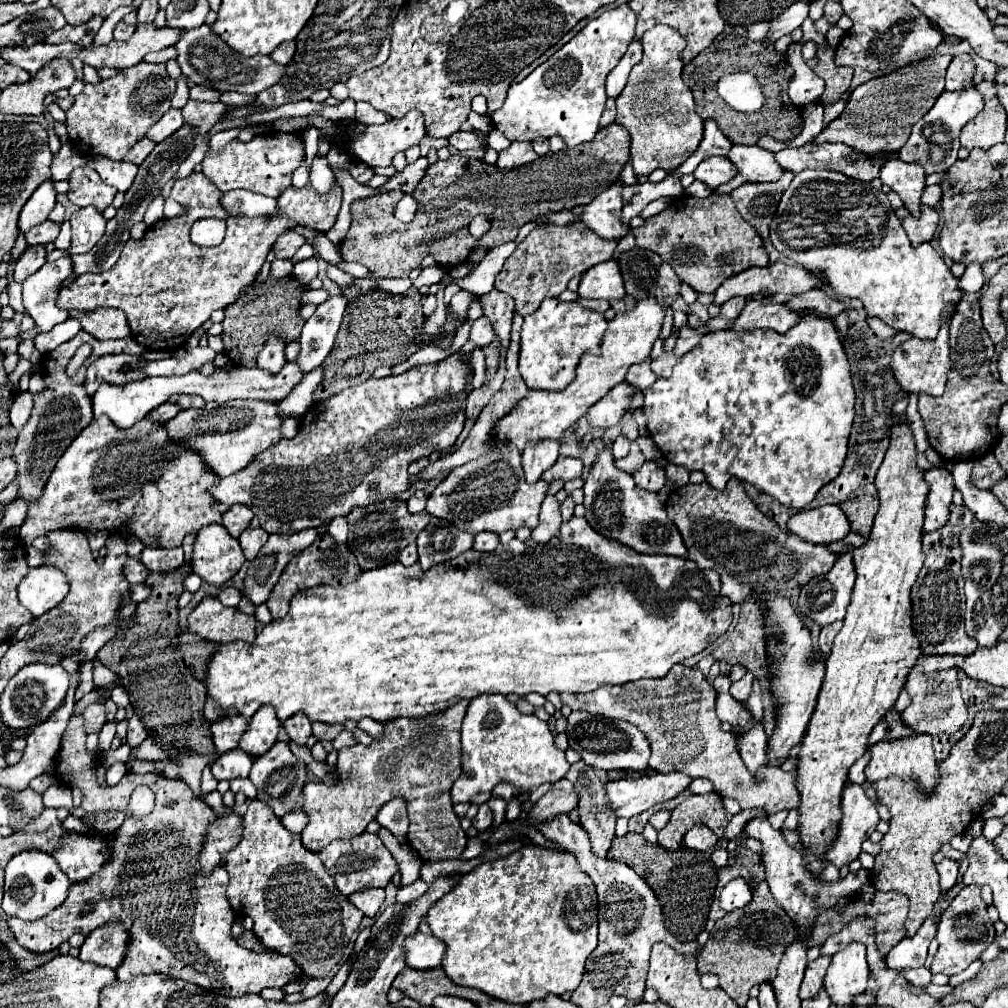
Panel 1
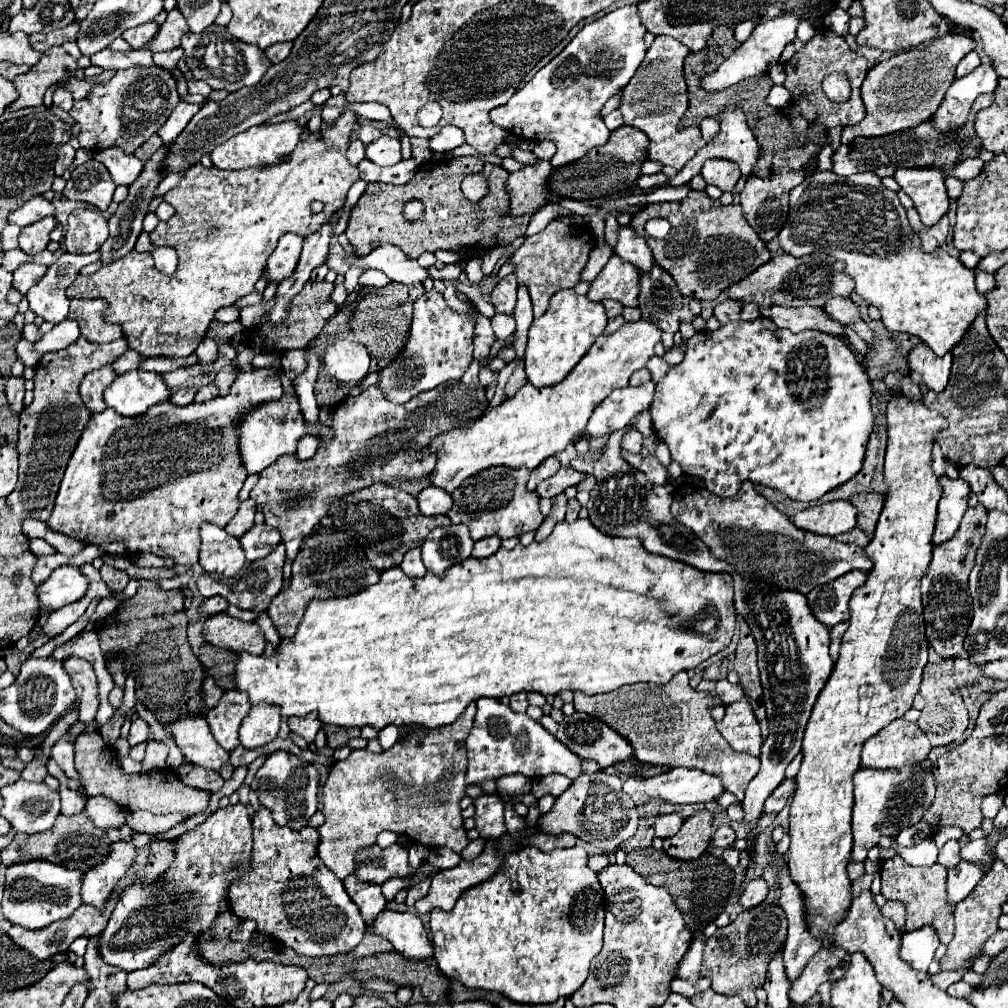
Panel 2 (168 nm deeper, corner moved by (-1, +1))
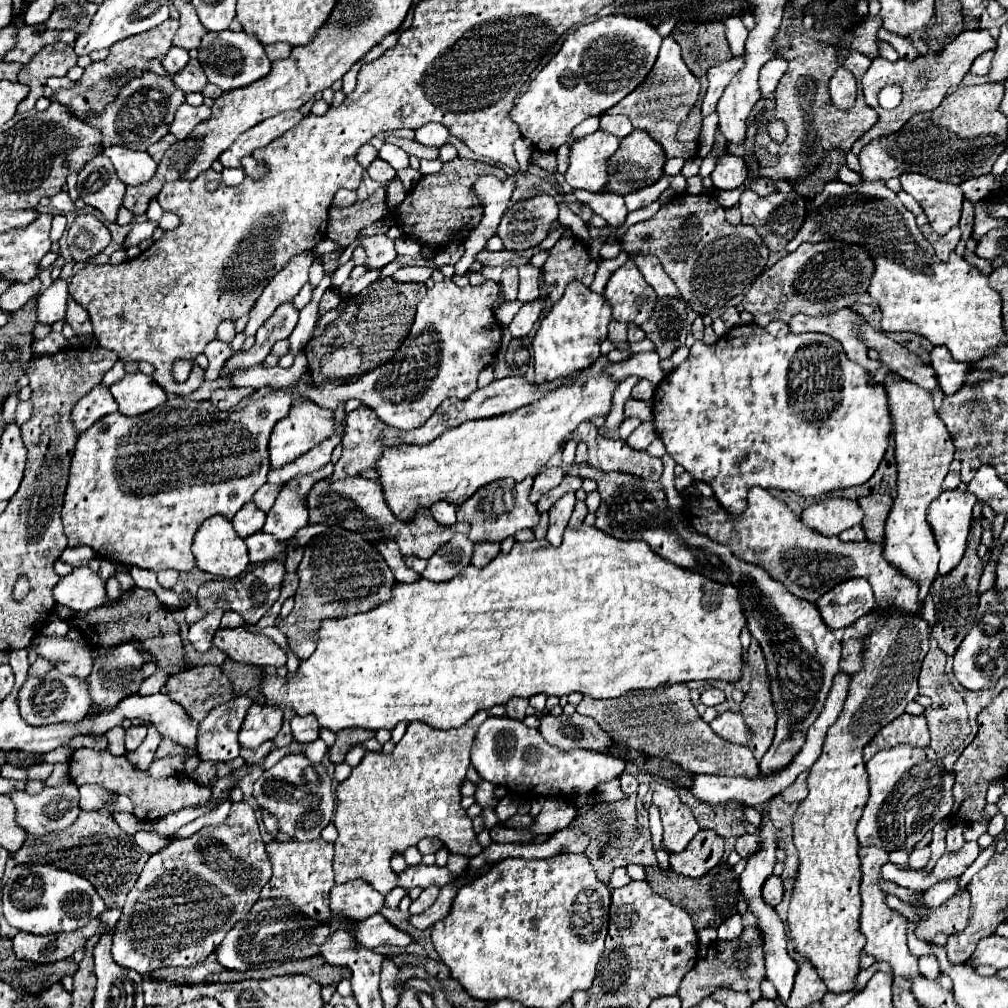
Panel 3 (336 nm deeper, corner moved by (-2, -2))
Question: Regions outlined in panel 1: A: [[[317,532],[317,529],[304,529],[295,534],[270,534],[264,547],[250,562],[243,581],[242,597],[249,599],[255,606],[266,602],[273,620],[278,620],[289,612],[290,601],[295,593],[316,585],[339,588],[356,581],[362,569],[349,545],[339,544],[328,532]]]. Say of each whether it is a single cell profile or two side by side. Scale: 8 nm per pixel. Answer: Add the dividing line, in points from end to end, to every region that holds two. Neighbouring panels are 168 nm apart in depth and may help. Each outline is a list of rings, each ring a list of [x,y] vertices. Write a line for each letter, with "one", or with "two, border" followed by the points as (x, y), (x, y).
A: two, border (318, 534), (311, 544), (296, 553), (288, 561), (277, 577), (268, 599), (265, 601)

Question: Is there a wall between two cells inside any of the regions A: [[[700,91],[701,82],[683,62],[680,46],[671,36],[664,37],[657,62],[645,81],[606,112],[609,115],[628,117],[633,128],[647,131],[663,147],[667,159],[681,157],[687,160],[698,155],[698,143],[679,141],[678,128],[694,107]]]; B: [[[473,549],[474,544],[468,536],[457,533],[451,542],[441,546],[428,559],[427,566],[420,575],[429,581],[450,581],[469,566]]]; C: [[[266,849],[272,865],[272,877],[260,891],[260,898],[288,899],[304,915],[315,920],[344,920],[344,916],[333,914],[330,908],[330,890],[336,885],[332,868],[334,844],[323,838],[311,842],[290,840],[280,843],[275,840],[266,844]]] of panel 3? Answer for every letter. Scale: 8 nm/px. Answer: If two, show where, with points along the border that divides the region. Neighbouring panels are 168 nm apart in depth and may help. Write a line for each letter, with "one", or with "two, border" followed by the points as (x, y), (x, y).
A: one
B: one
C: one

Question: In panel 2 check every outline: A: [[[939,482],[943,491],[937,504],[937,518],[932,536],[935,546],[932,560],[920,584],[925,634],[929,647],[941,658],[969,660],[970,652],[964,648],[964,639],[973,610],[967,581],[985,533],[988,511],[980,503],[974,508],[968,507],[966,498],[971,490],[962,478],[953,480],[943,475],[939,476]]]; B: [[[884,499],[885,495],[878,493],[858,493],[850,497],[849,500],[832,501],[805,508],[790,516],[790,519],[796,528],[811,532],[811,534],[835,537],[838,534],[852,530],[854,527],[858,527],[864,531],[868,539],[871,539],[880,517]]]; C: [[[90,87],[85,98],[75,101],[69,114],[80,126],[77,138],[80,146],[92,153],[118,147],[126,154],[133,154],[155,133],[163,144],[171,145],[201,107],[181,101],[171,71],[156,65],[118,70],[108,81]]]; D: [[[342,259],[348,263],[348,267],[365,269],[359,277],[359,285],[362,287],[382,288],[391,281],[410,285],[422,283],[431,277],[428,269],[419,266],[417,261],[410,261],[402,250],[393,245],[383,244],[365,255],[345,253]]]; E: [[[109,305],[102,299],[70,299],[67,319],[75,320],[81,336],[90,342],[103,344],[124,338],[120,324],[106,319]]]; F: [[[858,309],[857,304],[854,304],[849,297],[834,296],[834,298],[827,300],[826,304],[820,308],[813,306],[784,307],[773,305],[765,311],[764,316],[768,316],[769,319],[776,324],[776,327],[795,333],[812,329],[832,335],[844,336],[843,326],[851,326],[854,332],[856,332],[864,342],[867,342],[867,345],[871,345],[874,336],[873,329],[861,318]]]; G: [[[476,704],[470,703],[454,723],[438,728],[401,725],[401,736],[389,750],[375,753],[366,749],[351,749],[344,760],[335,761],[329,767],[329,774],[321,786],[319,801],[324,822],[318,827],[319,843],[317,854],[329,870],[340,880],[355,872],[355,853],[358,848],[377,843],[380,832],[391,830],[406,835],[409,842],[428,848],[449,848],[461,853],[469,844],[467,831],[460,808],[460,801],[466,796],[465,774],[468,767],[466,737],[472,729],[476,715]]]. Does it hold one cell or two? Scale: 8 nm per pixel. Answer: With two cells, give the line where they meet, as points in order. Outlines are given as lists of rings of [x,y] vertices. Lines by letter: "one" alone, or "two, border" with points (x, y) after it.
A: two, border (968, 507), (963, 513), (955, 532), (948, 539), (935, 545)
B: two, border (849, 500), (856, 511), (857, 526)
C: two, border (181, 101), (171, 110), (169, 116), (156, 130), (157, 132)
D: two, border (365, 270), (377, 269), (390, 281)
E: one
F: two, border (823, 307), (822, 309), (832, 319), (843, 325)
G: one

